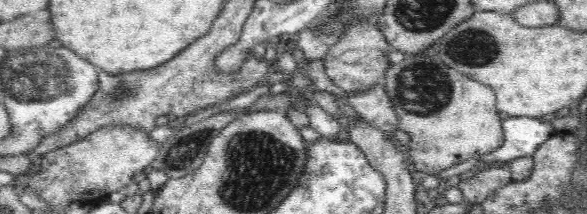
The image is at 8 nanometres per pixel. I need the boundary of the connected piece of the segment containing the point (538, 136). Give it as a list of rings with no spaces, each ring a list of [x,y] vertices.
[[[511,116],[501,120],[504,142],[492,152],[482,155],[482,162],[506,162],[523,156],[534,156],[556,130],[552,122],[540,121],[539,117]]]

